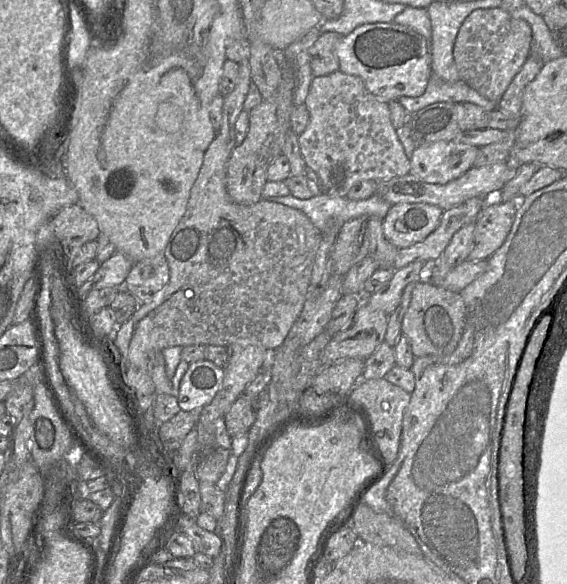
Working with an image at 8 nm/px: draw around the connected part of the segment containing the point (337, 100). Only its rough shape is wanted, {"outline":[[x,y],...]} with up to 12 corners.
{"outline":[[314,77],[298,140],[316,193],[409,174],[388,102]]}

